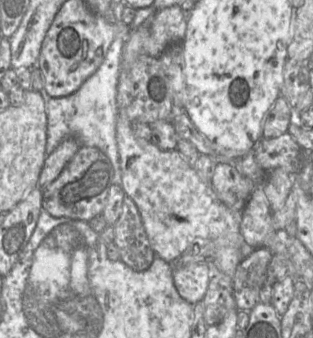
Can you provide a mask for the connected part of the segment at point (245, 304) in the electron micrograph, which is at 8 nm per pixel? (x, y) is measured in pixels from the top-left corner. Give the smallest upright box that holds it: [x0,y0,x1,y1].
[233,248,273,311]

